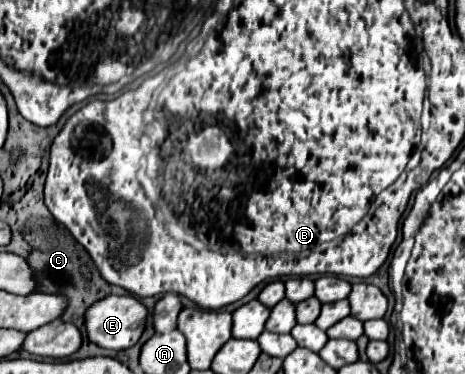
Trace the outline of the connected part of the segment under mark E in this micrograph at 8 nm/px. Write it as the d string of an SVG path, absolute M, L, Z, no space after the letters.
M105 296L85 310L87 338L89 338L89 342L93 342L101 348L125 350L139 340L147 314L149 314L147 308L133 296Z

